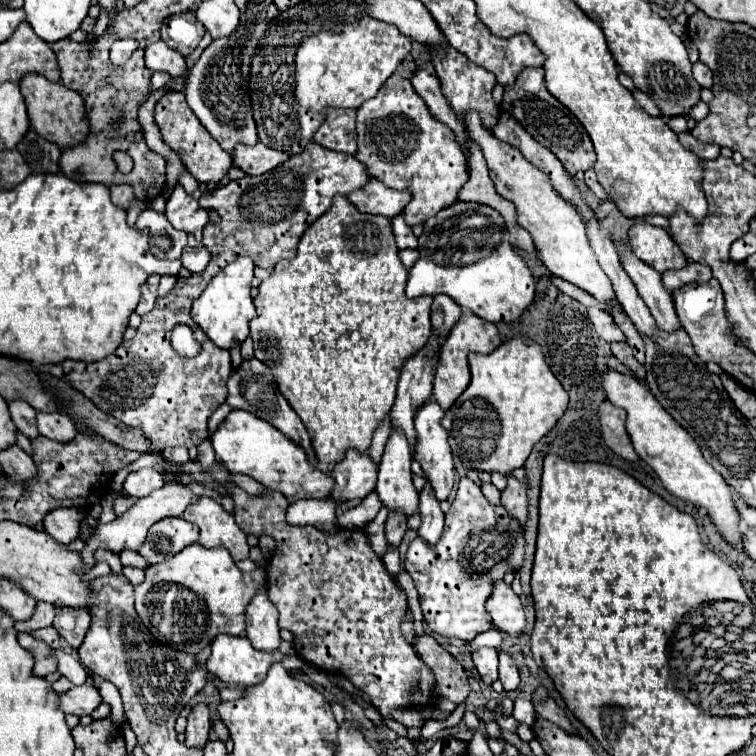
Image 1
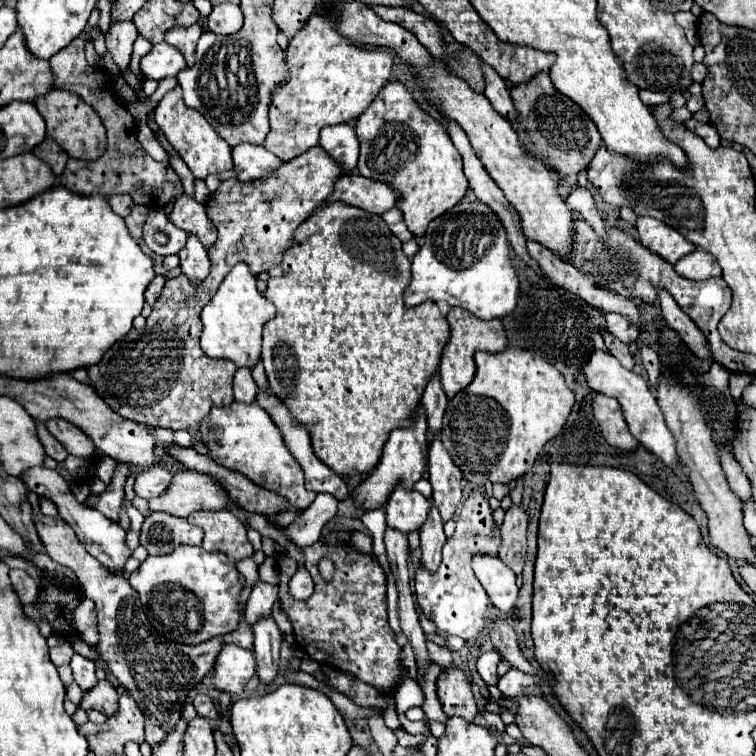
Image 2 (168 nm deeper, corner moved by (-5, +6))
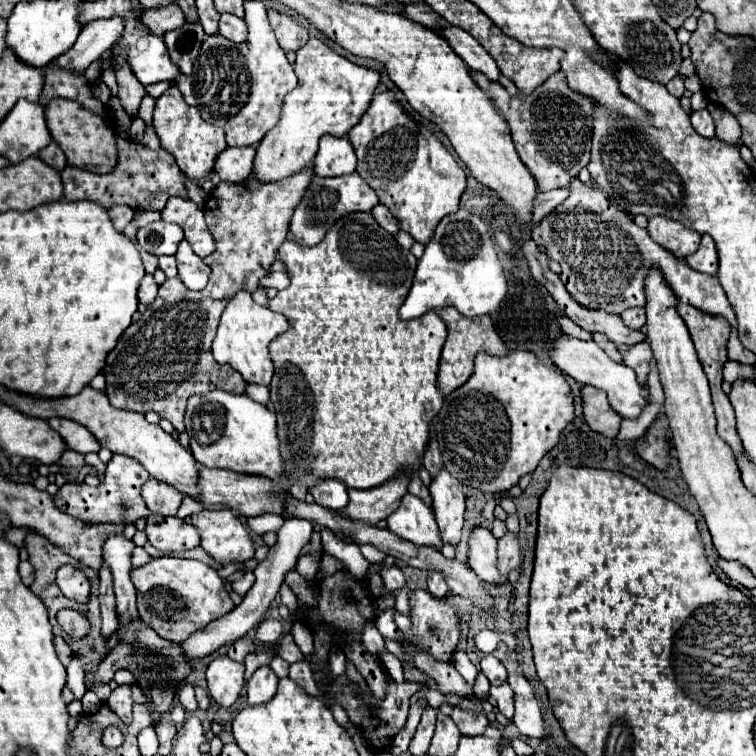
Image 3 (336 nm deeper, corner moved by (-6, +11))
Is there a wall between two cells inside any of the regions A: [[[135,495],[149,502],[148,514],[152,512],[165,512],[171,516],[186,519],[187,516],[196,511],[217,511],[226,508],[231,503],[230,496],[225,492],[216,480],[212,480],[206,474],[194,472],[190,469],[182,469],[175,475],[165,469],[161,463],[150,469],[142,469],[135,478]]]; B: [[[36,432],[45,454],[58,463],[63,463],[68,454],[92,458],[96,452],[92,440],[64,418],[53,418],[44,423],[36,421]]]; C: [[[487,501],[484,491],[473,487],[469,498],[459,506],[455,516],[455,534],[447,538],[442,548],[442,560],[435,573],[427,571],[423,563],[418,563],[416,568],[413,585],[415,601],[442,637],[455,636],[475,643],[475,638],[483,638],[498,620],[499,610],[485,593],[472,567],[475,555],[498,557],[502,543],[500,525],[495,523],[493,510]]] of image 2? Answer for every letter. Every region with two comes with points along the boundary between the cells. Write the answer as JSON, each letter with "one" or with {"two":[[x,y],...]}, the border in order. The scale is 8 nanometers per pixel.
{"A":{"two":[[173,475],[167,487],[148,501]]},"B":{"two":[[44,423],[46,429],[68,453]]},"C":"one"}

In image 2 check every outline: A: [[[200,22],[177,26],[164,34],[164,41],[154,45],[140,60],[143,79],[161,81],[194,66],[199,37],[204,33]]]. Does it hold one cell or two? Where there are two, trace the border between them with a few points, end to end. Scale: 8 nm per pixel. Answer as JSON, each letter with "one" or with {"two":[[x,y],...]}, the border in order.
{"A":{"two":[[164,41],[171,43],[179,51],[188,66]]}}

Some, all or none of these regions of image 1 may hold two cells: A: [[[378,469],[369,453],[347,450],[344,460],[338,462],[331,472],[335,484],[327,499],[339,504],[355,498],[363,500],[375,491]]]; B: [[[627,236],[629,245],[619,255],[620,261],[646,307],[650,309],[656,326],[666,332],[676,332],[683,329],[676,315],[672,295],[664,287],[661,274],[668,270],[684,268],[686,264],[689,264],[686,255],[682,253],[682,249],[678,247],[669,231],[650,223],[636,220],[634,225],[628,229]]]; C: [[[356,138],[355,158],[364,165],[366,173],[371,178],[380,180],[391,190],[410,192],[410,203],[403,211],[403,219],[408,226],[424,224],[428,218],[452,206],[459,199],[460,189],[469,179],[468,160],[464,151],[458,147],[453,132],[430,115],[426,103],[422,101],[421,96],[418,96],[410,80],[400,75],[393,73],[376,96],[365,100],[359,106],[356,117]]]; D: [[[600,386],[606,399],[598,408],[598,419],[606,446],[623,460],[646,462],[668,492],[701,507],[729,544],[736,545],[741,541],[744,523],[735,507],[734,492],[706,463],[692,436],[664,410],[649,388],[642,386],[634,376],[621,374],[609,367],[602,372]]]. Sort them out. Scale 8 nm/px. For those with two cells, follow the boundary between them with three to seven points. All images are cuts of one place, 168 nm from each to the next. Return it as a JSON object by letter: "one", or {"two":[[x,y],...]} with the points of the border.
{"A":"one","B":{"two":[[628,248],[639,259],[651,265],[660,274]]},"C":"one","D":{"two":[[605,399],[618,405],[625,412],[624,427],[633,449],[640,459]]}}

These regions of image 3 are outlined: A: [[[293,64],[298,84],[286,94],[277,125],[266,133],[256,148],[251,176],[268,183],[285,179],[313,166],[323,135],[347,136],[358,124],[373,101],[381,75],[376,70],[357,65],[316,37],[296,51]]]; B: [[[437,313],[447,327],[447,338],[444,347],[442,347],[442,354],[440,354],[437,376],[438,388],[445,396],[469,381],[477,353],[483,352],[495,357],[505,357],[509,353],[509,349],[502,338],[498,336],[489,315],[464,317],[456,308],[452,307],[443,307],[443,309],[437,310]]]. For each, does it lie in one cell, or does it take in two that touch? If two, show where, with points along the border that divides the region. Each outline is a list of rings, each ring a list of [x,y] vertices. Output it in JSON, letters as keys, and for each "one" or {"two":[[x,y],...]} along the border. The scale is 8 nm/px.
{"A":"one","B":"one"}

